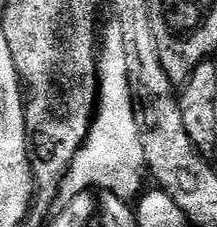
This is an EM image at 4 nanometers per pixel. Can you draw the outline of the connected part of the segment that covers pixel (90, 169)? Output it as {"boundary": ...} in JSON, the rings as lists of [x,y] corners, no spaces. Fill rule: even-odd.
{"boundary":[[[115,17],[108,19],[104,36],[98,39],[98,66],[96,68],[98,90],[96,110],[88,130],[86,141],[78,149],[74,161],[68,166],[60,186],[55,206],[62,208],[74,197],[85,194],[88,187],[100,187],[101,192],[109,191],[125,201],[132,201],[141,194],[140,186],[146,179],[142,137],[138,133],[138,121],[134,121],[134,105],[130,93],[130,73],[126,69],[126,48],[123,47],[122,29],[118,29]]]}

